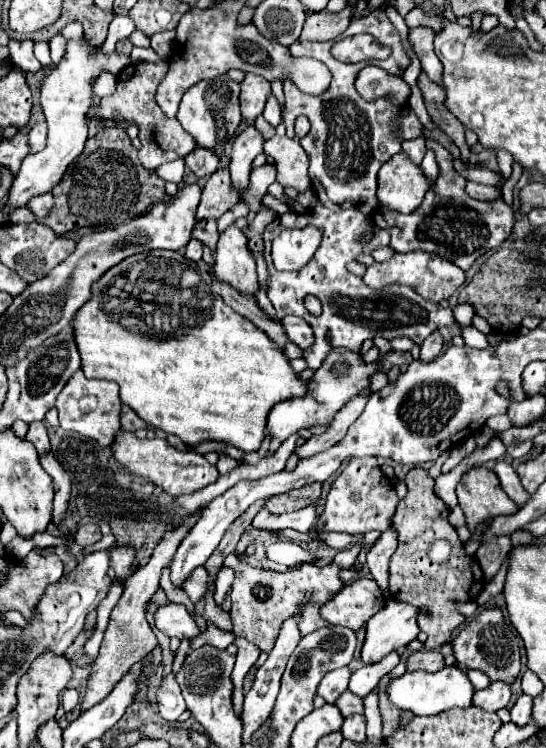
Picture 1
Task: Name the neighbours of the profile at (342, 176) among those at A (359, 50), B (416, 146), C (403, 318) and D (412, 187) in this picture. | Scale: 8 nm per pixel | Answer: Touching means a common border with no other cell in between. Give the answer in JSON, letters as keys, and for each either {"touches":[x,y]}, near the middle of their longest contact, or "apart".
{"A":{"touches":[344,61]},"B":{"touches":[409,139]},"C":{"touches":[343,209]},"D":{"touches":[377,177]}}

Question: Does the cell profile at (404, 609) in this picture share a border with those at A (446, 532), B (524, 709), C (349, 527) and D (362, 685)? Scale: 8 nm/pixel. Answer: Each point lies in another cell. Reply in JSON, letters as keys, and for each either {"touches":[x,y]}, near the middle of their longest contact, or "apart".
{"A":{"touches":[410,604]},"B":"apart","C":"apart","D":{"touches":[383,656]}}

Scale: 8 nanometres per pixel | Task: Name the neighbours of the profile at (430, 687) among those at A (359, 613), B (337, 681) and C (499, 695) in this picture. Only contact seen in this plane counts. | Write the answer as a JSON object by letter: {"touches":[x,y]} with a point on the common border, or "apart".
{"A":"apart","B":"apart","C":{"touches":[473,698]}}

